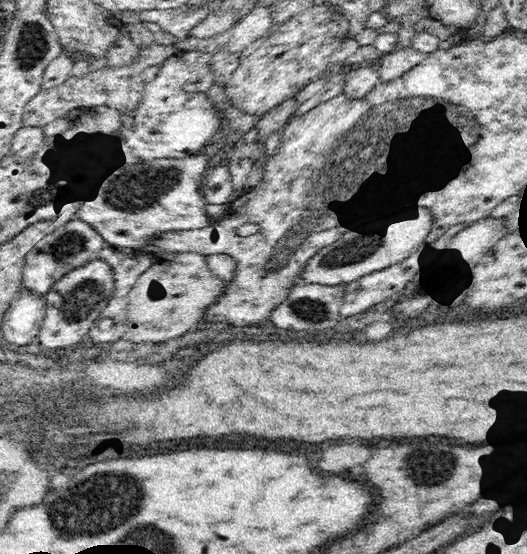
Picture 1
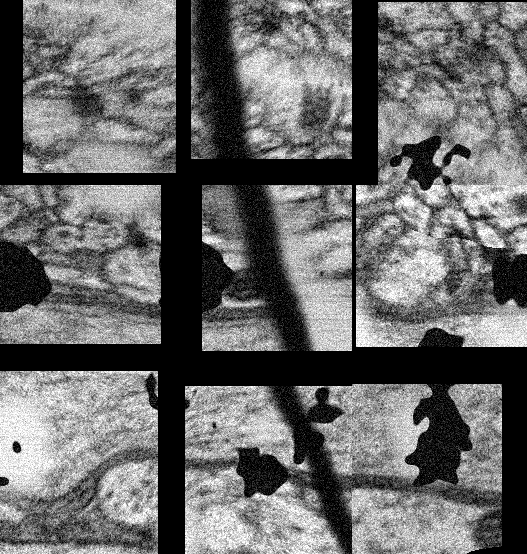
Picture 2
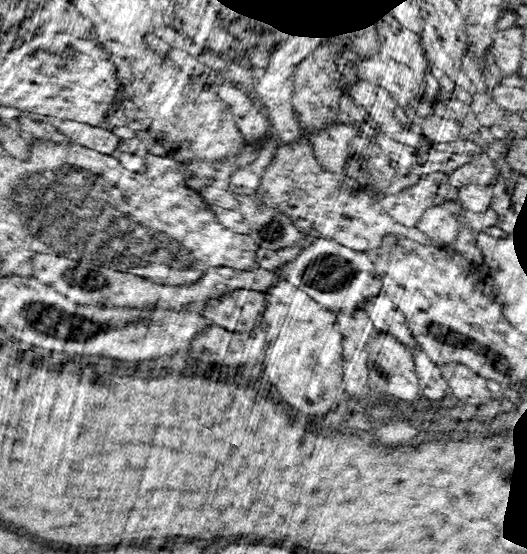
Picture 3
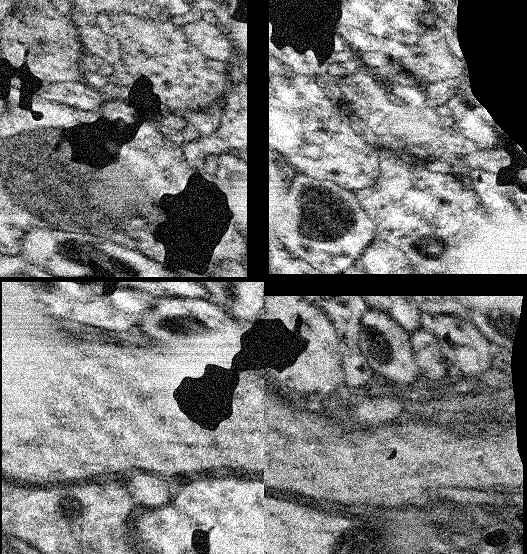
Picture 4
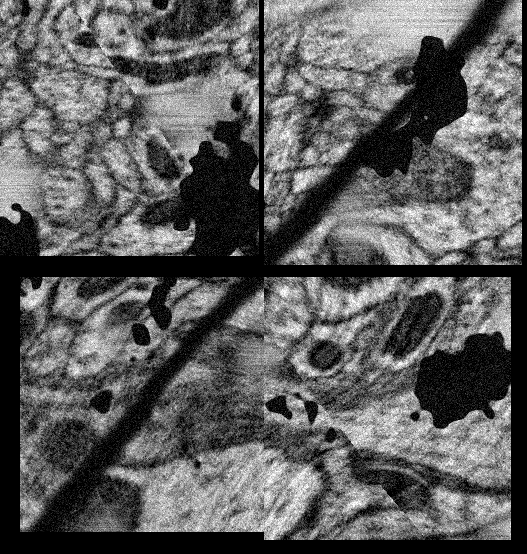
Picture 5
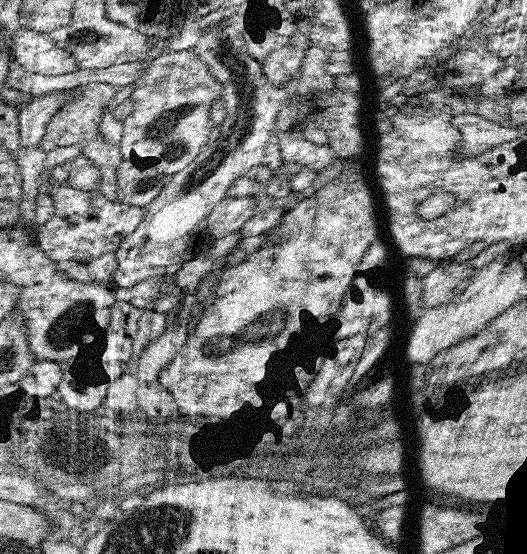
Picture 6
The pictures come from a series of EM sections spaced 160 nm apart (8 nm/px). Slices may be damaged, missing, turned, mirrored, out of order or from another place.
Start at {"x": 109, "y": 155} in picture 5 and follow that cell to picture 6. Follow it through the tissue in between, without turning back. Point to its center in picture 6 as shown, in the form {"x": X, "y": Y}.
{"x": 135, "y": 184}

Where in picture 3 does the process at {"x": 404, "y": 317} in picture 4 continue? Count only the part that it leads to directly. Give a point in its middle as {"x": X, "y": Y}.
{"x": 385, "y": 314}

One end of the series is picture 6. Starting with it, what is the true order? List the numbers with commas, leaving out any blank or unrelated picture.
6, 5, 1, 4, 3, 2

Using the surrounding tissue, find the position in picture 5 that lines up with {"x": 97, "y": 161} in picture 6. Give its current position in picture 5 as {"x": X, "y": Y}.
{"x": 98, "y": 147}

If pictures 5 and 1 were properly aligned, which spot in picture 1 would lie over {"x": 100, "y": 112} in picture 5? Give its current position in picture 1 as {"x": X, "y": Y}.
{"x": 119, "y": 55}

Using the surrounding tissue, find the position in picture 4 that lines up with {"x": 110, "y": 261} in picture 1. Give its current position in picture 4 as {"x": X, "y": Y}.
{"x": 348, "y": 309}

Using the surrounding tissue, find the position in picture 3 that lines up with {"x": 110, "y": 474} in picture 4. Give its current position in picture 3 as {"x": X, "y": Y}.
{"x": 127, "y": 538}

